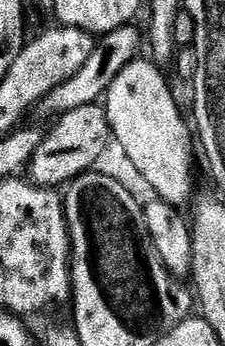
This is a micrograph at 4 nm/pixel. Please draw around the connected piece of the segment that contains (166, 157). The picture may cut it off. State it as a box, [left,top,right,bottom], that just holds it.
[103,58,195,209]

